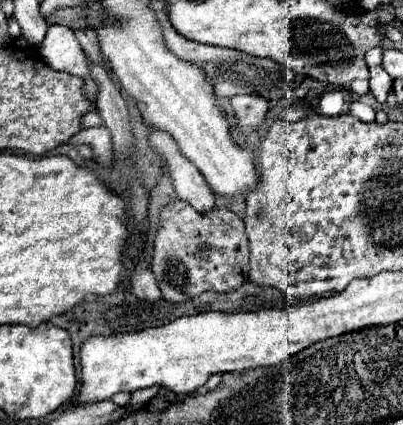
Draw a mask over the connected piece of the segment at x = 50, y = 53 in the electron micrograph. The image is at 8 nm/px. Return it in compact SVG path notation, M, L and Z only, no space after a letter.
M64 25L48 27L46 39L40 45L40 55L44 63L48 63L54 71L64 71L84 79L84 95L92 105L96 105L98 83L94 81L88 69L88 57L84 49L80 47L70 27L64 27Z

